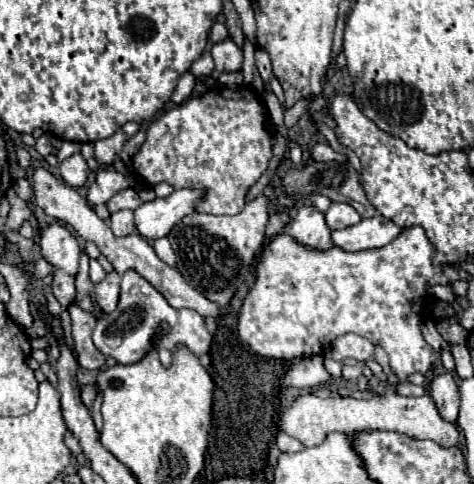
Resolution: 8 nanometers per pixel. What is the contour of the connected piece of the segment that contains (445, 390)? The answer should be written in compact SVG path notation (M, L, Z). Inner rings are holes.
M444 372L430 380L430 396L434 398L440 416L446 422L456 424L458 420L458 384L452 374Z

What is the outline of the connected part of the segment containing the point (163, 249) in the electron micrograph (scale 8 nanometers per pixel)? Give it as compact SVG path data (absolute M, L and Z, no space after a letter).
M166 236L164 238L158 238L154 242L154 250L156 250L156 254L158 254L160 260L164 260L168 266L176 268L176 256L174 256L174 250L172 250L172 246L170 246L170 242L168 242Z

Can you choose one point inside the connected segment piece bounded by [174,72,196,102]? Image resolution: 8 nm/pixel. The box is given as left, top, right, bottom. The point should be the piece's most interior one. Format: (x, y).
(184, 88)

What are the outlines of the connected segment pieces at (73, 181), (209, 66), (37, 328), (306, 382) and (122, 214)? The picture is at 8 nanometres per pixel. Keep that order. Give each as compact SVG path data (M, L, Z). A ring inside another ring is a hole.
M80 152L72 154L70 158L60 162L60 176L72 188L84 186L86 178L88 178L88 172L90 172L88 164L86 164L86 160L84 160L84 156Z
M204 52L191 66L190 72L197 78L209 76L215 68L210 52Z
M34 320L34 324L26 330L26 334L28 334L28 338L42 338L48 334L48 326L44 320Z
M322 356L304 358L298 366L292 366L284 376L284 384L294 388L314 388L314 386L328 384L330 380L332 376L326 372Z
M120 210L120 212L112 214L110 216L110 228L116 236L128 236L128 234L136 232L134 212L132 210Z

